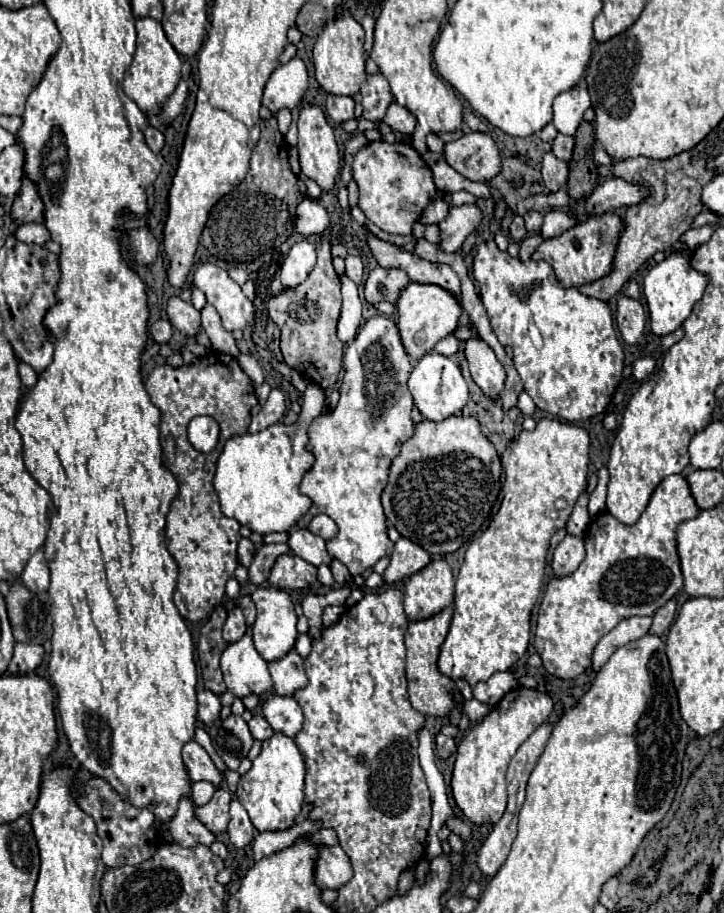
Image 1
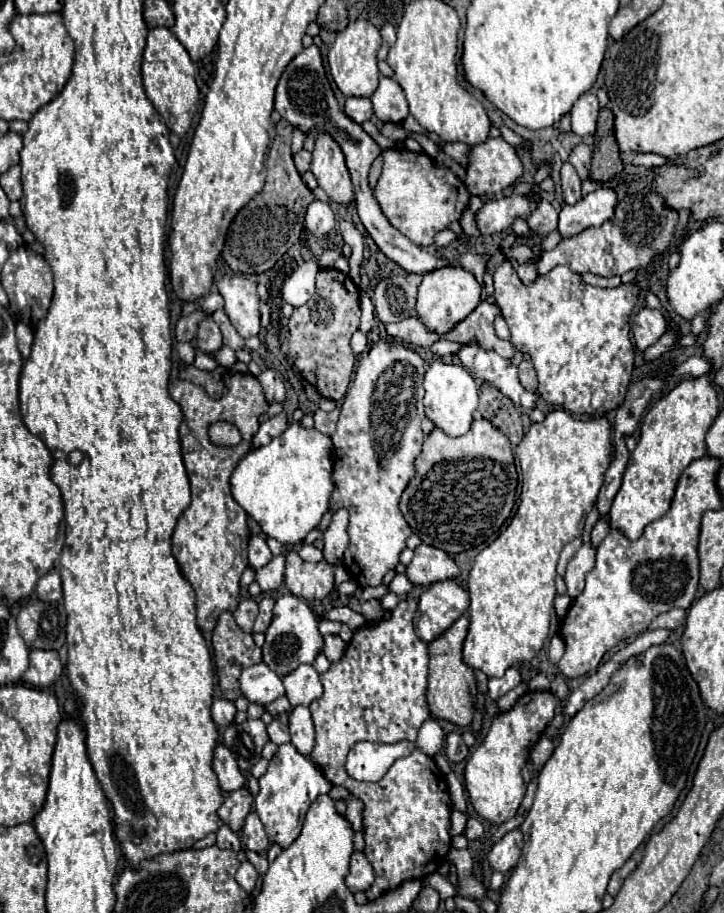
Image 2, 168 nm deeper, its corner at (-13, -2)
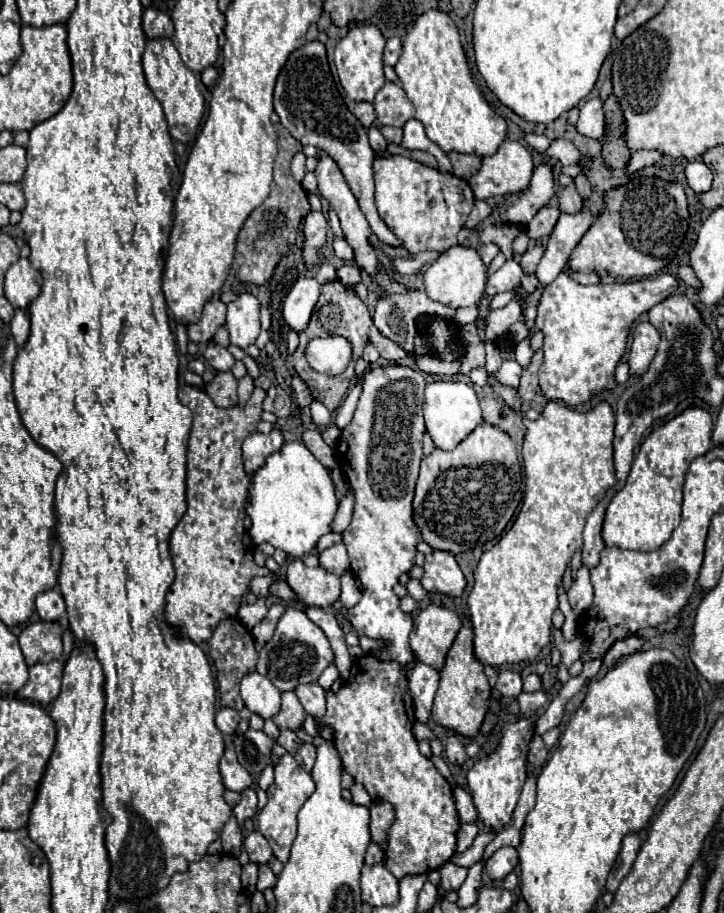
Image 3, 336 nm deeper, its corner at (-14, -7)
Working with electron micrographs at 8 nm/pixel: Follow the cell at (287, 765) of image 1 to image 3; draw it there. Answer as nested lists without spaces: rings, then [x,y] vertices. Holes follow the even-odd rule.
[[[284,754],[280,758],[280,764],[276,764],[274,768],[274,784],[268,788],[268,804],[264,806],[264,810],[260,810],[258,814],[258,830],[262,832],[262,836],[268,840],[274,856],[280,862],[288,862],[290,856],[290,846],[296,838],[296,814],[300,810],[300,806],[314,794],[314,782],[312,776],[308,772],[304,772],[294,756]]]

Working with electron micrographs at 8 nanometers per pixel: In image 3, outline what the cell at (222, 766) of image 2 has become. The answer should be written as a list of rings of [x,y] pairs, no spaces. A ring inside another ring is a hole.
[[[226,748],[222,760],[220,760],[220,774],[224,780],[224,786],[234,792],[242,792],[244,788],[252,786],[252,776],[240,766],[234,748]]]

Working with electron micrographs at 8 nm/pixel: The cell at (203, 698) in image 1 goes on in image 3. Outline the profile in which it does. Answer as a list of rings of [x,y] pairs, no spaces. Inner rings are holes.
[[[220,708],[218,714],[216,714],[216,726],[220,728],[222,734],[232,736],[236,732],[236,728],[238,728],[238,722],[240,722],[240,716],[232,708]]]

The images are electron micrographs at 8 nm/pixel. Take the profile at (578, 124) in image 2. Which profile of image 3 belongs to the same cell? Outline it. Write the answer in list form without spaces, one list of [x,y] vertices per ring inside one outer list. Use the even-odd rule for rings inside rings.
[[[590,98],[580,106],[580,118],[576,122],[576,130],[588,138],[604,136],[604,112],[600,98]]]

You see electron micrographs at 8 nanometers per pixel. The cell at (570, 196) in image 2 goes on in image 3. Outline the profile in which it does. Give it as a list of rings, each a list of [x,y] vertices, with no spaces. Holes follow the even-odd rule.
[[[568,184],[560,196],[560,212],[566,212],[566,214],[576,214],[580,212],[584,206],[580,194],[576,192],[576,186],[574,184]]]

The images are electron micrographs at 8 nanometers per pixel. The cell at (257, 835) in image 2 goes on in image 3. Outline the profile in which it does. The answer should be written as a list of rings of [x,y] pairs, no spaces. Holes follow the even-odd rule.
[[[254,830],[246,836],[244,848],[246,848],[250,860],[256,862],[256,864],[268,864],[270,858],[272,858],[272,850],[270,850],[266,838],[258,830]]]

